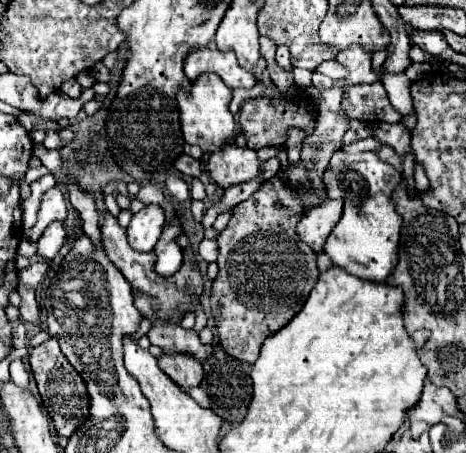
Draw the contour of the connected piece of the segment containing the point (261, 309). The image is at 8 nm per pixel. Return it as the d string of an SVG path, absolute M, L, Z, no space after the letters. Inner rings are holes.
M271 178L233 208L227 228L217 238L219 274L211 288L211 314L221 348L241 362L257 360L263 340L291 322L317 284L317 254L295 232L301 216L293 192L279 178ZM265 232L287 236L289 242L243 242L257 234L255 240L265 240Z

